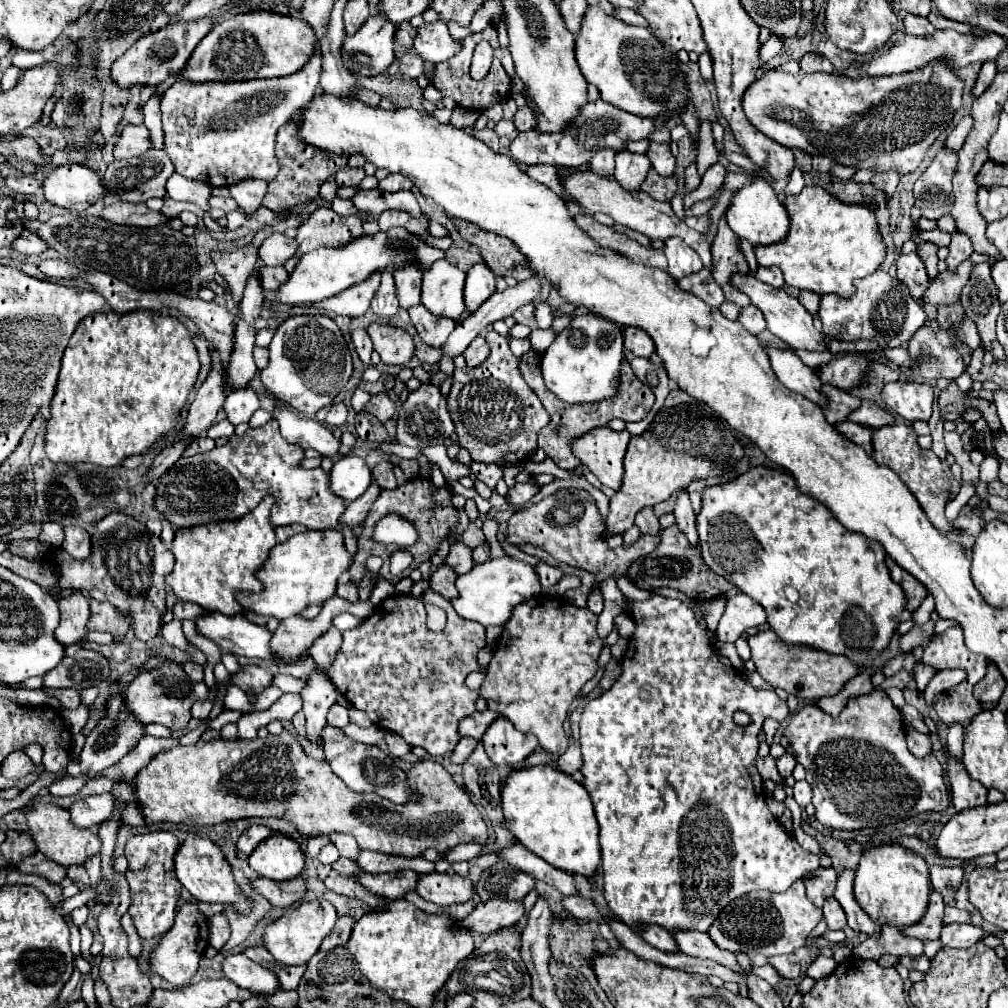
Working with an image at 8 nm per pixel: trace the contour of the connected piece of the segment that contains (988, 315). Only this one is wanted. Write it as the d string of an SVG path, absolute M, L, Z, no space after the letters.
M980 263L974 267L960 299L966 315L978 325L982 345L996 359L1004 359L1004 349L996 339L996 317L1000 313L1000 301L996 287L990 279L990 265Z

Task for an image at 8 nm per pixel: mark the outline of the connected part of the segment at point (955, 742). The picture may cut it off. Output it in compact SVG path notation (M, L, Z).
M952 723L950 731L948 731L948 737L946 737L950 753L958 759L962 757L962 731L964 731L964 727L960 723Z

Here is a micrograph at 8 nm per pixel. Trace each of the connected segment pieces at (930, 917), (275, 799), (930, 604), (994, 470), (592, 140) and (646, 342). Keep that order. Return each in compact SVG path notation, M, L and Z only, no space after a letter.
M932 891L926 915L918 923L914 923L912 927L904 927L902 933L916 937L920 941L938 939L940 929L942 929L942 917L944 917L944 899L938 891Z
M268 735L254 741L208 741L188 747L174 747L158 753L144 769L138 771L134 779L134 791L138 809L146 819L146 825L154 823L184 823L184 825L218 825L224 821L244 819L244 817L284 817L296 825L304 837L316 833L350 833L360 847L374 849L378 853L402 855L402 857L422 857L426 849L436 849L440 853L454 849L460 843L486 843L486 823L468 793L458 787L450 773L436 761L420 761L408 771L408 787L418 795L416 801L404 805L392 803L374 793L354 793L350 791L338 775L330 771L326 761L314 761L296 743L294 735Z
M928 595L928 597L922 601L922 605L914 611L912 621L914 621L916 625L922 625L922 623L926 623L926 621L930 619L932 611L934 611L934 597L932 597L932 595Z
M990 455L984 459L984 463L980 465L980 481L984 483L990 483L998 477L998 461L996 461L996 455Z
M596 99L592 103L586 103L582 111L578 113L578 119L566 127L566 131L560 133L536 133L536 131L524 131L518 133L516 139L510 145L510 153L518 163L526 165L566 165L566 167L578 167L594 157L596 151L604 147L612 147L614 151L624 151L626 141L640 141L648 139L648 135L654 131L656 119L644 119L638 115L630 115L622 109L612 107L610 103Z
M624 327L624 347L636 357L650 357L654 353L650 335L638 327Z

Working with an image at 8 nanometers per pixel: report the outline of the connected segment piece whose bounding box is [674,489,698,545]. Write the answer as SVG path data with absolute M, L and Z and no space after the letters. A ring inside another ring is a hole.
M686 489L680 491L678 499L676 499L676 509L674 509L674 515L676 515L676 525L680 527L682 533L686 533L686 537L690 539L692 545L698 545L698 531L696 531L696 513L690 505L690 495Z

